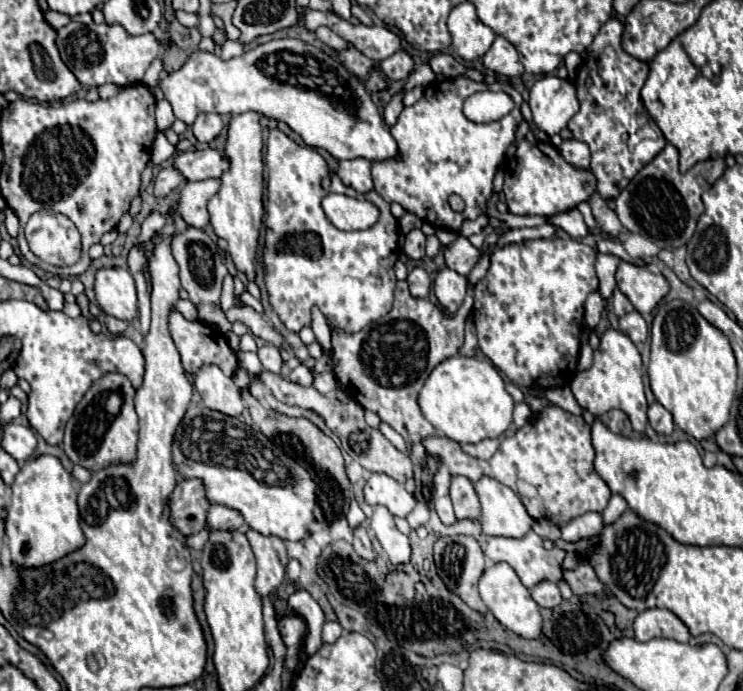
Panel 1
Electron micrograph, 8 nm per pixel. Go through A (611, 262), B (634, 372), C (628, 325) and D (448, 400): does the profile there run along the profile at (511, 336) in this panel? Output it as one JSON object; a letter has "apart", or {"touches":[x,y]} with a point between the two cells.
{"A":{"touches":[595,272]},"B":{"touches":[573,377]},"C":"apart","D":{"touches":[495,367]}}

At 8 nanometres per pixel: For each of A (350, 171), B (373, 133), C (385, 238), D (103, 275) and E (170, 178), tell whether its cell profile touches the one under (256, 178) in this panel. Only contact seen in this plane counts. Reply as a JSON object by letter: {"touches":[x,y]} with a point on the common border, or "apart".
{"A":"apart","B":{"touches":[246,112]},"C":{"touches":[264,216]},"D":"apart","E":"apart"}

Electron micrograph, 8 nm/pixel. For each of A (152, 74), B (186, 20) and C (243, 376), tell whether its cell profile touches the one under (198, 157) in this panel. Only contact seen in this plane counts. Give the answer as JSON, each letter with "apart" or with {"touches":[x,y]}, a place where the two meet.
{"A":"apart","B":"apart","C":"apart"}

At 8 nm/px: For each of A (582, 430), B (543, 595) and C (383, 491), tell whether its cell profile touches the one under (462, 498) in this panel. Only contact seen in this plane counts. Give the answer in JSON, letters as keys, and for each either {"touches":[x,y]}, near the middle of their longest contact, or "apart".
{"A":{"touches":[449,492]},"B":"apart","C":"apart"}

